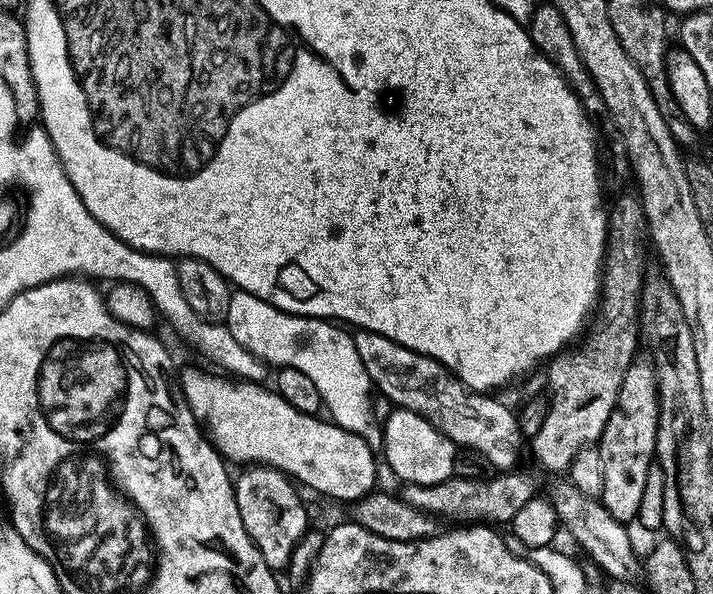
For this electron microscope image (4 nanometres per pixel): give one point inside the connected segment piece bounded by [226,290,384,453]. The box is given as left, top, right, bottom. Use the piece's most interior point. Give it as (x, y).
(327, 355)

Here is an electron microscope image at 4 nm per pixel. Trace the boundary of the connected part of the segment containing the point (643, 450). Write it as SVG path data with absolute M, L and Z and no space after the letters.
M634 362L623 376L614 410L607 419L603 433L597 441L603 463L604 484L599 494L603 507L613 518L625 524L636 519L642 504L646 475L656 453L659 396L655 369L649 364Z

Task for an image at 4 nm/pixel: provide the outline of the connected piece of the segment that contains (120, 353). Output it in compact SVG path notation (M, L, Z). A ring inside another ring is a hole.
M94 332L60 334L60 336L54 338L54 344L48 344L48 346L50 346L50 350L46 350L44 354L40 354L42 360L40 360L38 372L34 374L34 382L38 382L38 398L40 398L40 406L46 406L46 410L48 410L48 414L50 414L50 422L52 422L52 426L54 426L56 430L60 430L62 434L72 436L72 438L90 438L90 436L96 436L98 432L104 430L104 426L108 424L108 420L110 420L110 416L112 416L112 412L114 412L114 408L116 408L116 404L118 404L118 396L120 396L122 382L124 382L124 374L126 374L126 366L124 366L124 360L122 360L122 358L130 358L130 356L124 352L124 346L120 346L120 344L116 344L116 342L112 340L112 334L110 334L110 338L108 338L108 336L96 336Z

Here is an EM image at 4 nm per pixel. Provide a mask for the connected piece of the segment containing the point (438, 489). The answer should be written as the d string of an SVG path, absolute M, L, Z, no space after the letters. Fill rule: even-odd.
M504 470L493 480L467 480L460 474L437 485L414 485L405 483L398 495L412 508L425 512L433 518L445 516L452 522L487 522L492 526L511 525L514 514L526 506L537 495L532 480L521 470Z

